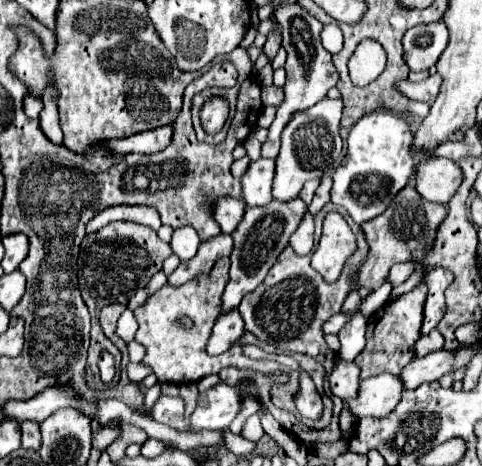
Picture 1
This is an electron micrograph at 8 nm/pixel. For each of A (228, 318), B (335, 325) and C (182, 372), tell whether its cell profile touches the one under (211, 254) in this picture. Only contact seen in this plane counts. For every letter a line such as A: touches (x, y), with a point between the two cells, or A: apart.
A: apart
B: apart
C: touches (198, 274)

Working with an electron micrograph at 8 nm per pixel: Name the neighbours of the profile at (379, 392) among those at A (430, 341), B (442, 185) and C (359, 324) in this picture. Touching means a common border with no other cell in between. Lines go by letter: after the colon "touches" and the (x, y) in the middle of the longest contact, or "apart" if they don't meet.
A: apart
B: apart
C: apart

